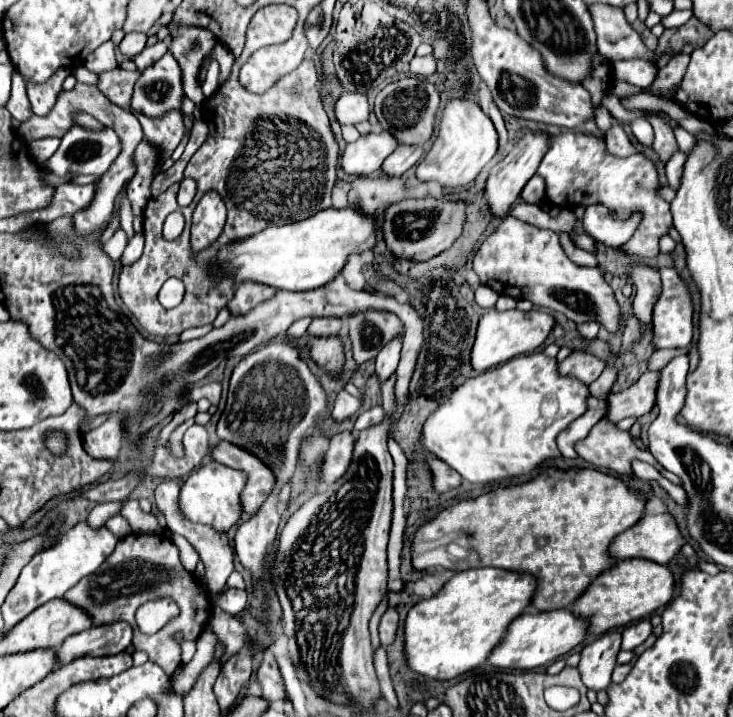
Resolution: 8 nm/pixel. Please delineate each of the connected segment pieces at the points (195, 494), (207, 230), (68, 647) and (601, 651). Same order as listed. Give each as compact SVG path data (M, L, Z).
M209 462L201 468L197 468L181 486L179 492L179 510L181 514L191 520L191 522L201 522L201 524L211 524L213 528L219 530L229 530L241 514L241 504L239 504L239 492L243 490L245 476L243 472L235 472L233 468L223 468L221 464Z
M207 192L195 212L191 226L191 246L195 252L207 248L221 234L227 218L225 204L219 200L217 192Z
M113 622L93 626L79 634L67 636L57 648L57 666L63 666L81 656L111 656L123 652L131 644L131 626L127 622Z
M611 630L581 650L581 662L577 668L587 688L605 690L611 684L611 672L615 668L619 646L621 632Z

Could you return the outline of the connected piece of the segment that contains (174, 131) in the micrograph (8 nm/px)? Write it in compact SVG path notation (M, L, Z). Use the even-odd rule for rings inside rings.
M169 112L163 120L151 120L145 116L139 116L145 140L153 142L161 150L161 162L171 156L171 152L177 148L177 144L185 134L181 116L183 116L181 112Z

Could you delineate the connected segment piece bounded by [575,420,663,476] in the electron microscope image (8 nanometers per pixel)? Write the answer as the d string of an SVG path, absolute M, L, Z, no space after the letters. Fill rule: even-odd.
M601 420L597 426L593 426L589 436L579 444L575 444L575 448L579 456L589 464L593 464L595 468L613 470L623 476L633 474L631 468L633 460L648 462L658 471L663 469L649 450L637 448L629 432L619 430L615 424L607 420Z

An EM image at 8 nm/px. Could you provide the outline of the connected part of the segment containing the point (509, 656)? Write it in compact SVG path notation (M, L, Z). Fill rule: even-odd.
M549 610L549 612L523 612L507 626L505 636L487 656L486 665L501 669L519 668L535 670L555 658L571 652L577 644L585 640L587 624L583 618L575 618L571 610Z

